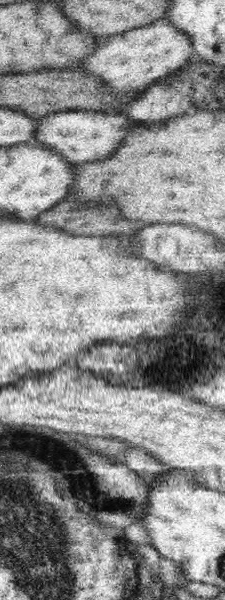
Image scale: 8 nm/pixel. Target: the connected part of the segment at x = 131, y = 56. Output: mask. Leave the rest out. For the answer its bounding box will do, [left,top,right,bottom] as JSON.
[78,17,197,95]

